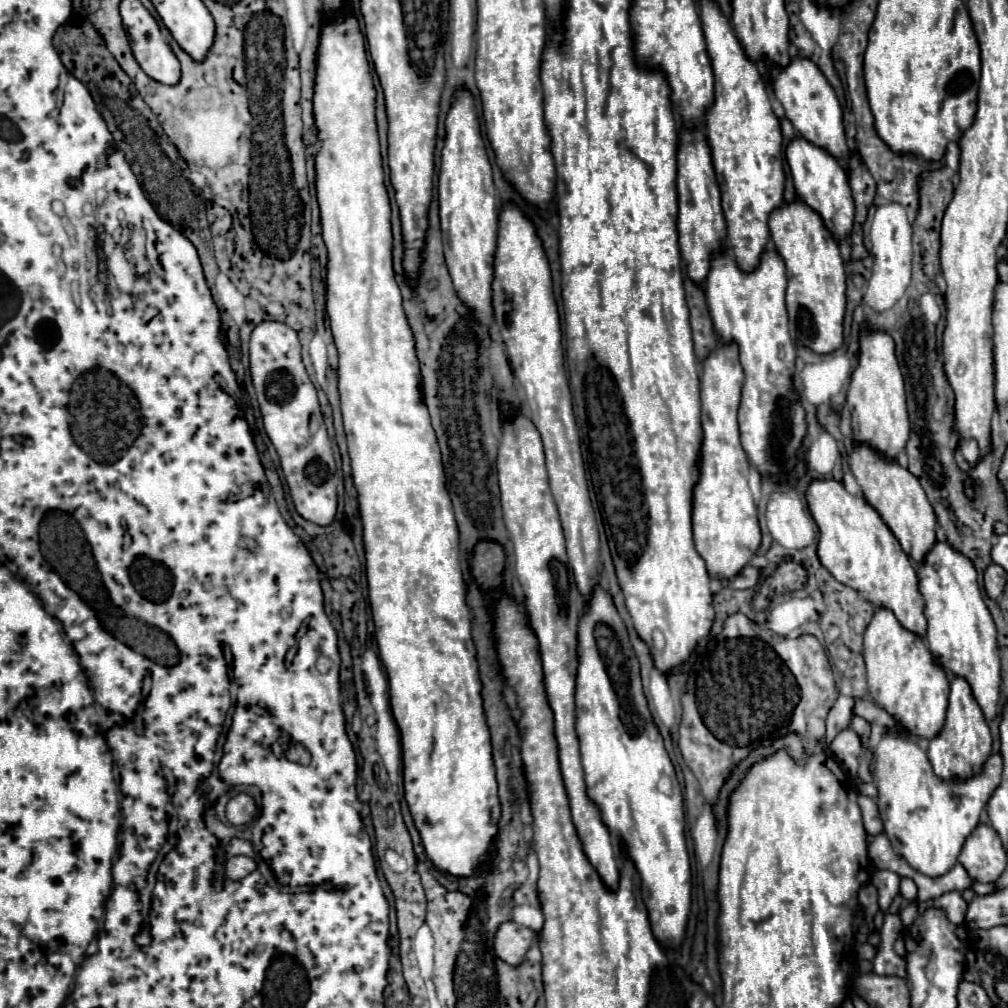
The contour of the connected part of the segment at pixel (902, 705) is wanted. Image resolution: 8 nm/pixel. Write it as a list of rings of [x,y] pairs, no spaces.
[[[877,607],[865,631],[863,655],[873,701],[897,717],[911,735],[927,739],[935,737],[939,733],[939,727],[943,727],[943,715],[947,711],[949,677],[943,665],[935,663],[927,641],[907,631],[891,609]]]

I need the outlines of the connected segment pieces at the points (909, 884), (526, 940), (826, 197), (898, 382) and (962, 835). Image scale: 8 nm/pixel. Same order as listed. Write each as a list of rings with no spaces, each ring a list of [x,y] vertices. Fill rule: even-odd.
[[[907,877],[901,879],[901,897],[905,901],[913,901],[917,897],[917,885],[911,879],[907,879]]]
[[[505,921],[495,933],[493,939],[493,953],[509,963],[509,965],[519,965],[529,949],[529,945],[535,941],[535,931],[515,923],[515,921]]]
[[[795,137],[787,149],[785,149],[785,157],[793,175],[793,183],[797,189],[797,195],[801,201],[805,201],[811,209],[815,209],[827,229],[833,233],[833,237],[839,241],[841,237],[847,235],[847,231],[851,231],[851,219],[853,219],[853,199],[851,199],[851,189],[847,187],[847,173],[843,169],[843,163],[833,157],[831,153],[827,153],[825,149],[811,145],[807,139],[803,137]]]
[[[863,329],[859,333],[859,357],[851,375],[845,407],[851,413],[853,439],[883,451],[889,459],[897,459],[909,439],[909,417],[905,383],[895,355],[895,341],[887,331]]]
[[[883,733],[875,747],[873,777],[879,791],[877,807],[893,851],[923,875],[947,873],[957,863],[967,835],[979,823],[983,807],[999,785],[1001,767],[1001,755],[991,755],[981,773],[969,779],[941,779],[933,773],[927,753],[915,741]]]

